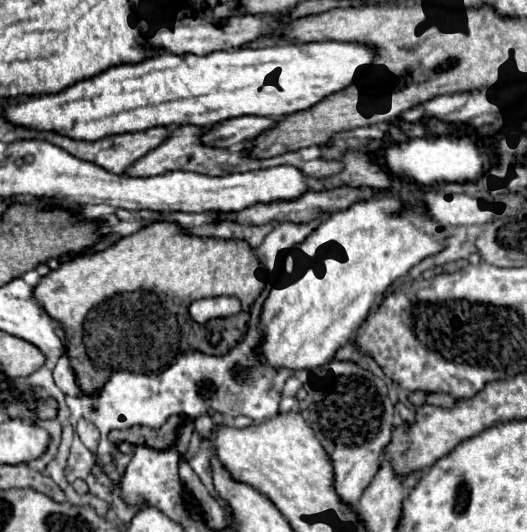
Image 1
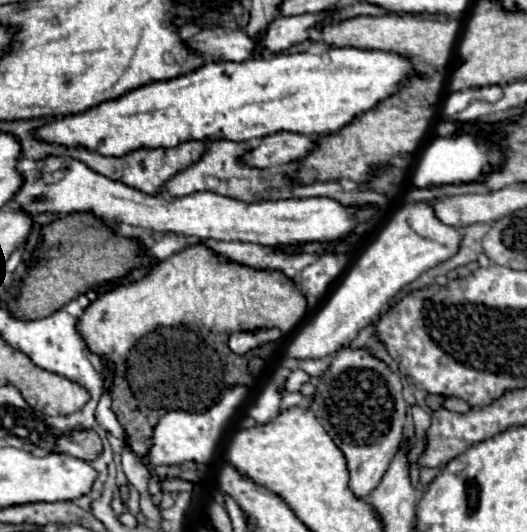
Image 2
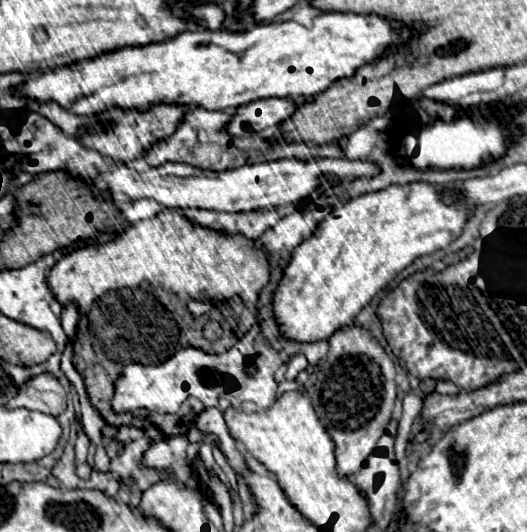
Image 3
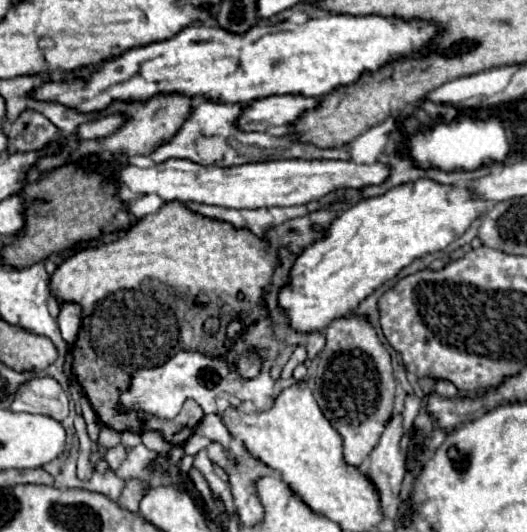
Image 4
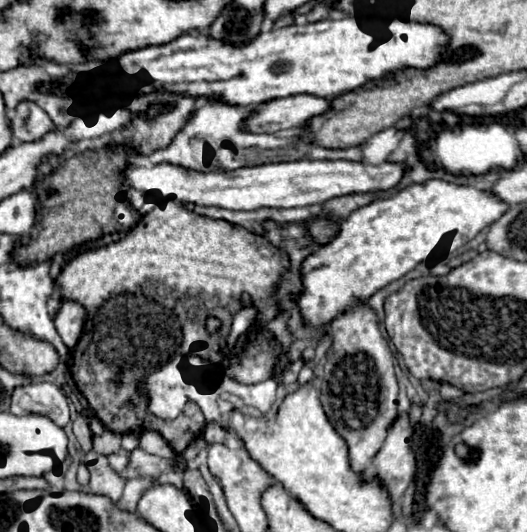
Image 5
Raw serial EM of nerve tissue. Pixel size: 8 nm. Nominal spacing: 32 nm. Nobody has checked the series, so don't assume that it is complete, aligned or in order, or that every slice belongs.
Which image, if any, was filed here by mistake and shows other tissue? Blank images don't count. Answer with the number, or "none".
none

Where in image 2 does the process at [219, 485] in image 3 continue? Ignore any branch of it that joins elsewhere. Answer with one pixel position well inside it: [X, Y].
[217, 516]

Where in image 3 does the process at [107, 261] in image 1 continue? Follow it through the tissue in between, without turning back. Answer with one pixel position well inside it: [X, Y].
[132, 293]

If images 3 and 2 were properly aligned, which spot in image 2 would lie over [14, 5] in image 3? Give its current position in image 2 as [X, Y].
[40, 50]

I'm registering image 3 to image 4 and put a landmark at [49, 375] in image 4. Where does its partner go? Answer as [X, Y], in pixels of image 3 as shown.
[50, 368]

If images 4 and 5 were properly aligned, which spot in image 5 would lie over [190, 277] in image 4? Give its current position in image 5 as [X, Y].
[189, 278]

